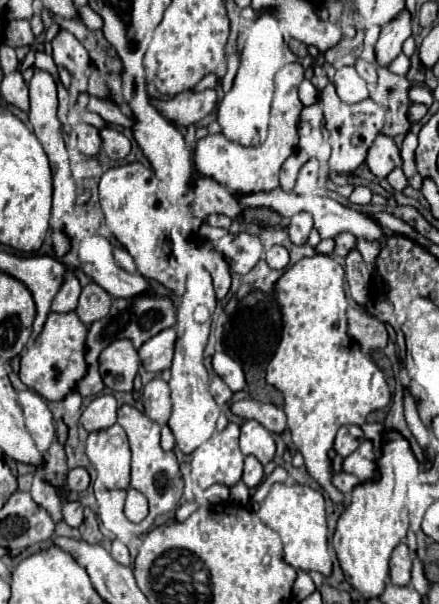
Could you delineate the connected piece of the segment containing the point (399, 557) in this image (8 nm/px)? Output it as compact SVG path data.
M398 544L390 558L390 582L396 586L408 586L412 572L412 554L406 544Z

